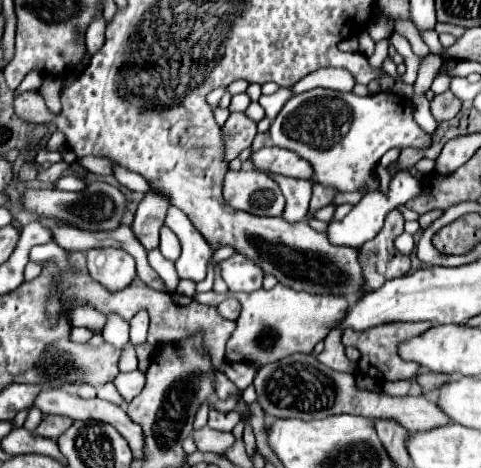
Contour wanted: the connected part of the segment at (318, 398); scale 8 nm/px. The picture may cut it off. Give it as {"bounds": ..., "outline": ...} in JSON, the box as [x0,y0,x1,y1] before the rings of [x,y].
{"bounds":[254,353,452,433],"outline":[[[298,353],[260,367],[260,371],[254,377],[254,387],[258,393],[258,403],[264,409],[264,413],[282,419],[296,417],[302,421],[310,421],[310,419],[336,415],[336,413],[352,413],[352,415],[364,415],[372,419],[390,417],[412,433],[422,433],[452,423],[452,419],[446,413],[442,413],[442,409],[424,395],[390,397],[386,393],[360,391],[356,389],[354,375],[334,373],[332,369],[326,369],[326,365],[318,363],[314,355]]]}

